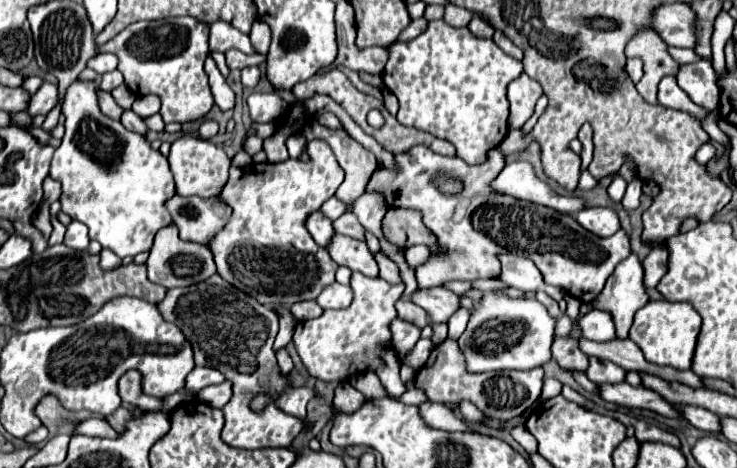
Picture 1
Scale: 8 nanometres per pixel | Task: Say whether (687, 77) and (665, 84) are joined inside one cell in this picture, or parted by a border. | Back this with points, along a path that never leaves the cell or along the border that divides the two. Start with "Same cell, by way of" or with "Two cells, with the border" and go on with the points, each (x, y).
Two cells, with the border (675, 76), (678, 80), (678, 85), (688, 93), (690, 99), (713, 114)

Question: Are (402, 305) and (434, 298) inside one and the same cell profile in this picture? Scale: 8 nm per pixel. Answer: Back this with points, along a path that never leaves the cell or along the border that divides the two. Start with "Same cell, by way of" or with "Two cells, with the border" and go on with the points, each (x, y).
Two cells, with the border (411, 298), (411, 300), (414, 301), (416, 305), (419, 305), (422, 309), (424, 309), (426, 313), (428, 313), (430, 321)

